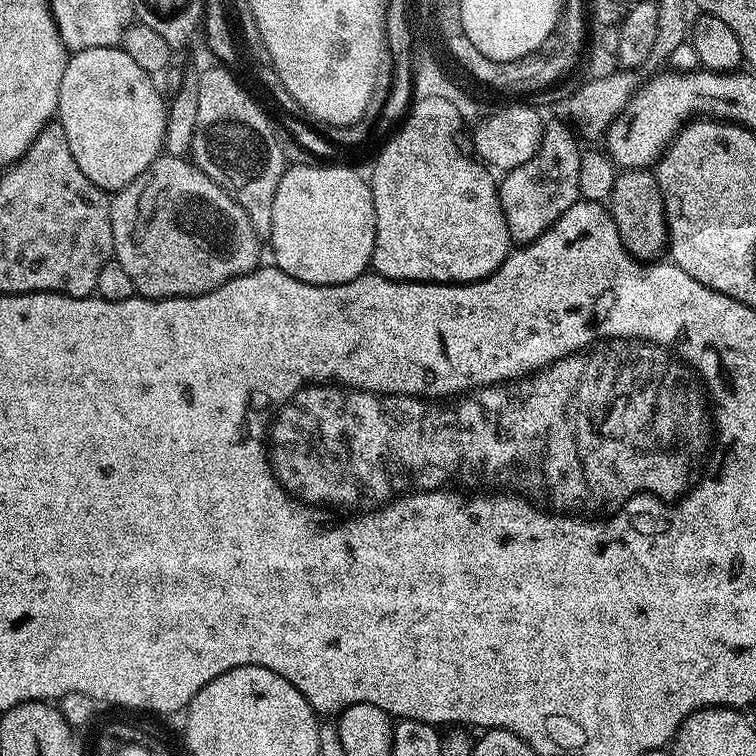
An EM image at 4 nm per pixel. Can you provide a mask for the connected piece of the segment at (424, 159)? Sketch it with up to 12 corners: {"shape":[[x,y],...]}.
{"shape":[[408,109],[371,165],[371,267],[474,284],[508,259],[497,177]]}

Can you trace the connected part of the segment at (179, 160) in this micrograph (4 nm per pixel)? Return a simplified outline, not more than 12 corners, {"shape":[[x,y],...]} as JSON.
{"shape":[[191,159],[111,197],[112,254],[149,300],[251,274],[261,237]]}

